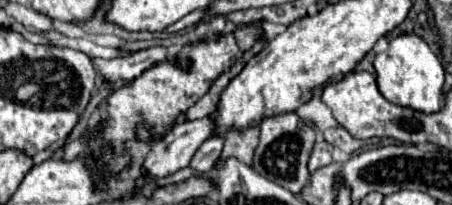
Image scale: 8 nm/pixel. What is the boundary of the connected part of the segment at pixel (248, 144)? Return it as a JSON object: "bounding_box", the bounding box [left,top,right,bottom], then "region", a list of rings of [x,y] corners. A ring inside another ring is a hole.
{"bounding_box":[220,127,260,165],"region":[[[250,127],[246,131],[228,131],[224,135],[224,149],[222,149],[220,161],[228,157],[236,157],[242,163],[252,165],[254,149],[258,145],[258,135],[260,135],[258,127]]]}

